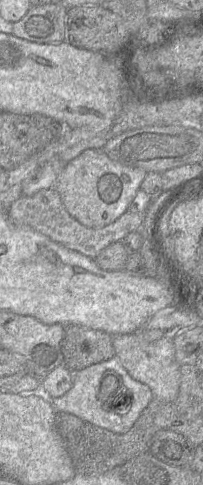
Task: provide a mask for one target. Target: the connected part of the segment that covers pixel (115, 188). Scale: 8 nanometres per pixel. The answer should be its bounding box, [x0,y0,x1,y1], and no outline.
[54,149,147,229]

